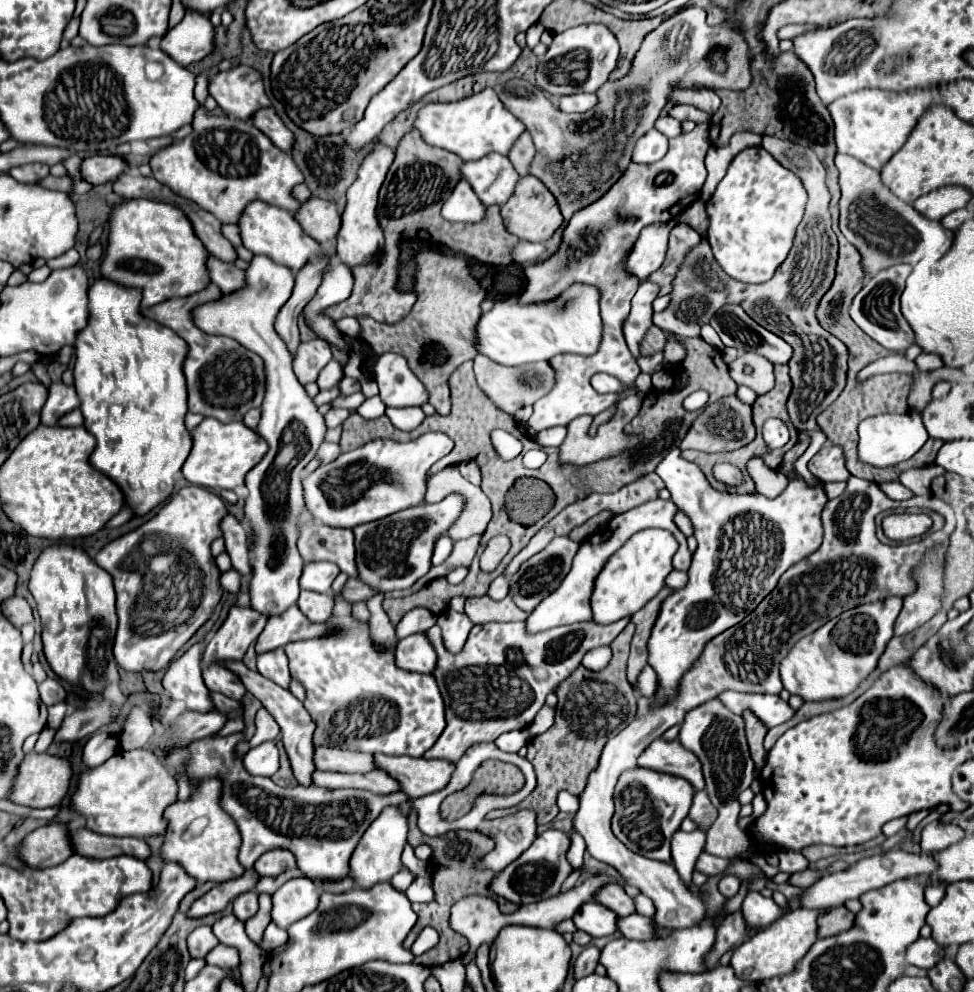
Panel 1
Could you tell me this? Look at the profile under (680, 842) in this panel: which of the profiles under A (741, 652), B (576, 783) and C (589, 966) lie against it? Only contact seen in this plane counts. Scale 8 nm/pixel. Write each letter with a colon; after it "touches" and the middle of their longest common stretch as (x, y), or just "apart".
A: touches (679, 875)
B: apart
C: apart

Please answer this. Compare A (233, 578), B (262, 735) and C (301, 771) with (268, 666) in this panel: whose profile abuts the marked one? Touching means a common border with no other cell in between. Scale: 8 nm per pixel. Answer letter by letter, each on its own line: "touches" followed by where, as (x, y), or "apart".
A: apart
B: apart
C: touches (271, 681)

